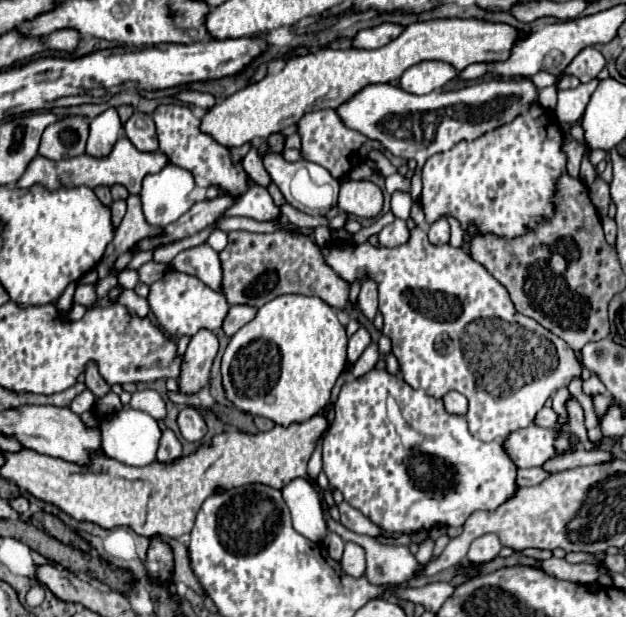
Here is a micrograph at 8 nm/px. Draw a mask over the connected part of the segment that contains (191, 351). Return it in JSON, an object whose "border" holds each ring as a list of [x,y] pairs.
{"border":[[[200,330],[182,356],[182,372],[178,374],[180,394],[198,394],[210,376],[212,360],[218,352],[218,338],[210,330]]]}

